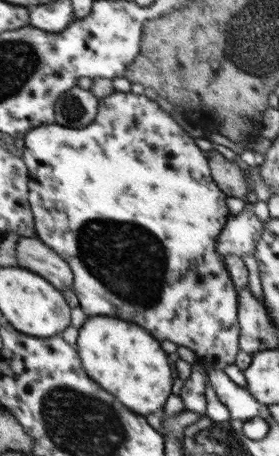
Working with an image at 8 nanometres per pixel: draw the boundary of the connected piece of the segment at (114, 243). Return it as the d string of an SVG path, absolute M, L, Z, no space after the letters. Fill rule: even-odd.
M113 92L98 101L98 113L93 122L81 129L71 129L58 124L44 124L32 128L24 135L25 149L23 161L28 169L28 200L32 215L36 237L47 247L51 247L63 259L67 259L69 267L75 275L73 291L79 297L81 309L86 315L111 315L119 319L127 319L131 323L141 325L147 329L157 341L171 341L181 347L188 347L195 353L196 362L207 369L225 370L227 366L235 364L239 353L240 323L238 322L238 291L230 278L222 256L216 248L219 234L225 228L230 211L227 207L227 195L215 183L210 172L209 161L191 136L191 129L186 124L175 121L169 113L161 109L156 101L148 99L144 94ZM113 221L119 229L113 231Z

